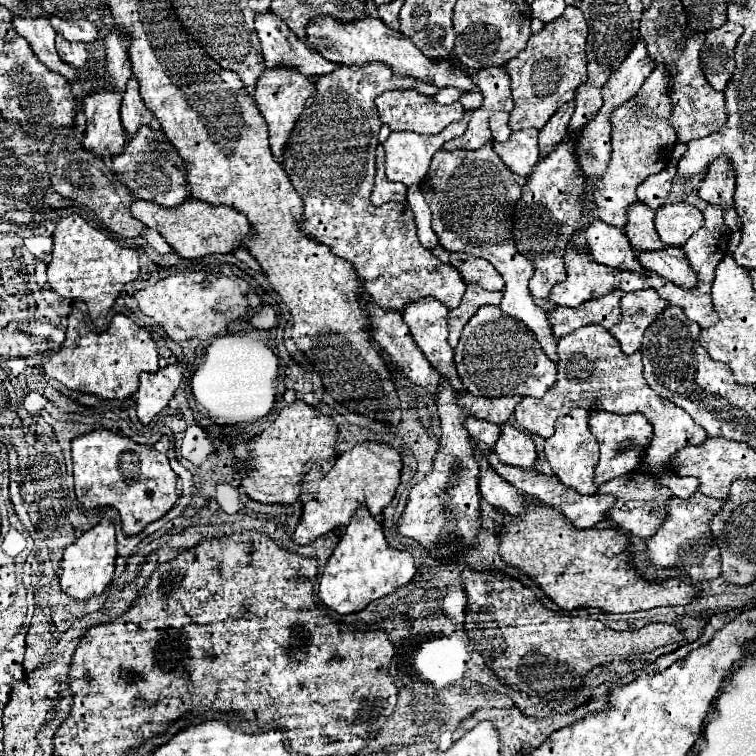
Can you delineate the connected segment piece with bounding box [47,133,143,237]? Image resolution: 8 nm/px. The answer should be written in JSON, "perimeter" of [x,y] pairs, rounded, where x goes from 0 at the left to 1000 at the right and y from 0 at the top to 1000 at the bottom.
{"perimeter":[[[81,176],[73,179],[73,187],[67,189],[67,200],[62,202],[62,226],[67,234],[70,250],[81,261],[99,263],[102,269],[123,276],[128,287],[142,298],[144,306],[163,311],[163,313],[187,311],[189,298],[171,282],[171,269],[176,266],[176,258],[155,237],[155,231],[139,221],[134,208],[115,202],[115,197],[104,189],[104,184],[94,179],[81,179]]]}

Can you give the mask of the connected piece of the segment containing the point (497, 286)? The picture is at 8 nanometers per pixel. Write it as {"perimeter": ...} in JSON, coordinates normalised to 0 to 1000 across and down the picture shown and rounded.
{"perimeter":[[[595,335],[594,345],[610,361],[612,372],[631,374],[644,385],[665,385],[665,366],[660,366],[649,348],[634,340],[620,340],[618,335]]]}

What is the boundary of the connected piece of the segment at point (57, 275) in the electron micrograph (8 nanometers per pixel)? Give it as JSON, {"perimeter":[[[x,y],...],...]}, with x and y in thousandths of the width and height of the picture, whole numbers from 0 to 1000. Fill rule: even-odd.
{"perimeter":[[[94,282],[81,290],[70,306],[70,343],[62,351],[62,372],[70,385],[89,396],[104,396],[115,401],[120,422],[134,422],[144,414],[163,377],[184,364],[184,332],[176,327],[160,327],[131,303],[120,300],[110,287]]]}

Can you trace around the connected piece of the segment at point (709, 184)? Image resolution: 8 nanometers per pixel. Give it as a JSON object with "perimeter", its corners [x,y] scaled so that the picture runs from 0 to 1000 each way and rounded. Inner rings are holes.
{"perimeter":[[[951,208],[933,229],[925,245],[925,261],[956,276],[959,298],[967,306],[980,303],[980,292],[970,274],[970,250],[972,250],[972,229],[967,224],[967,216],[962,213],[962,208]]]}

